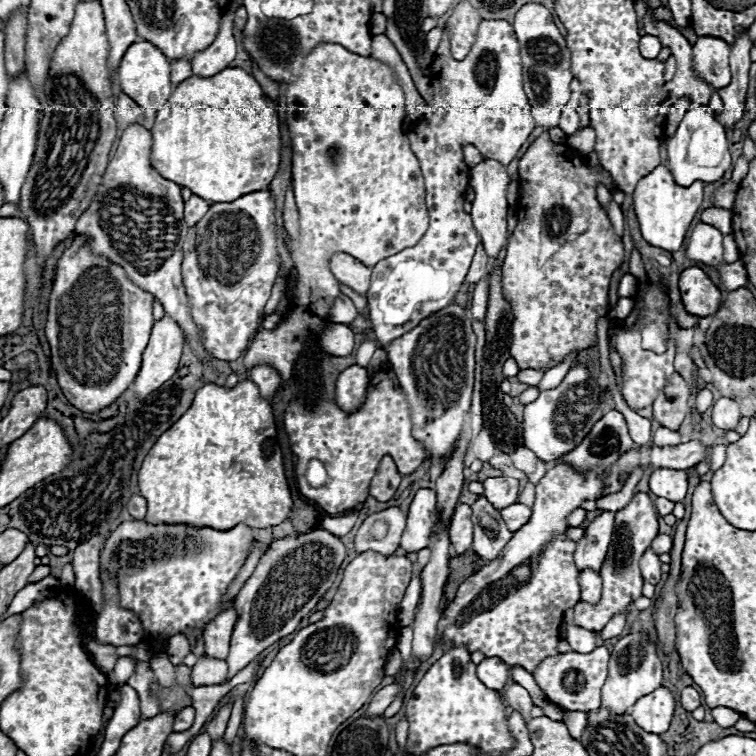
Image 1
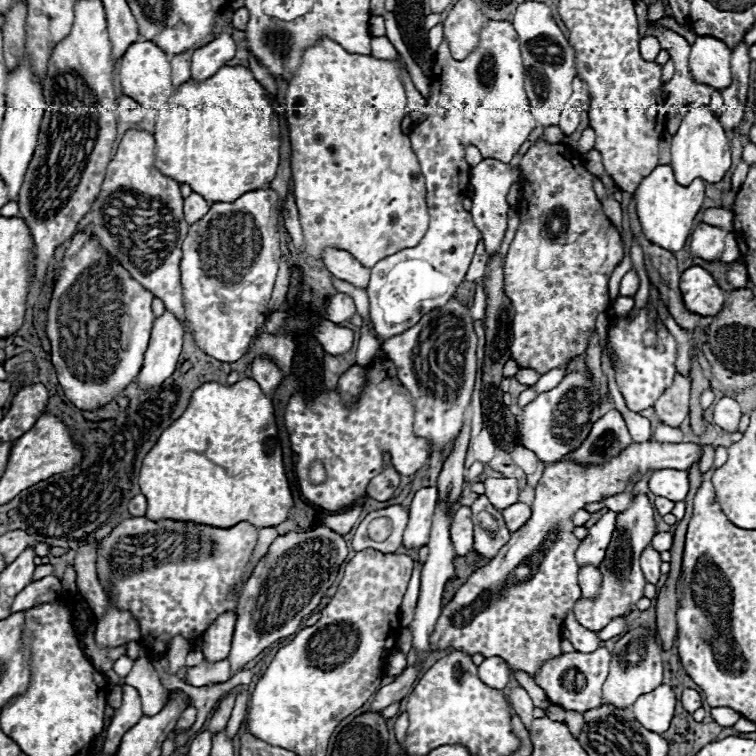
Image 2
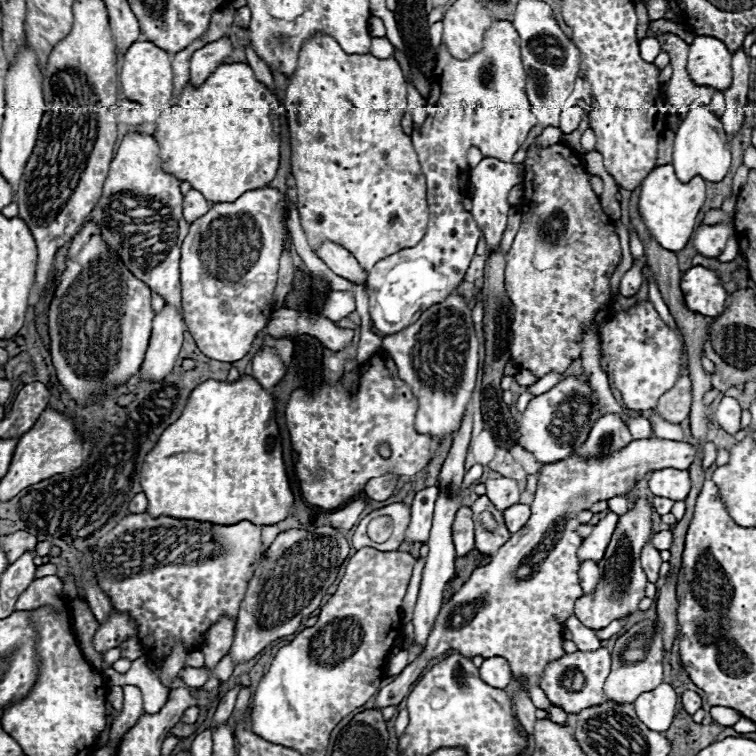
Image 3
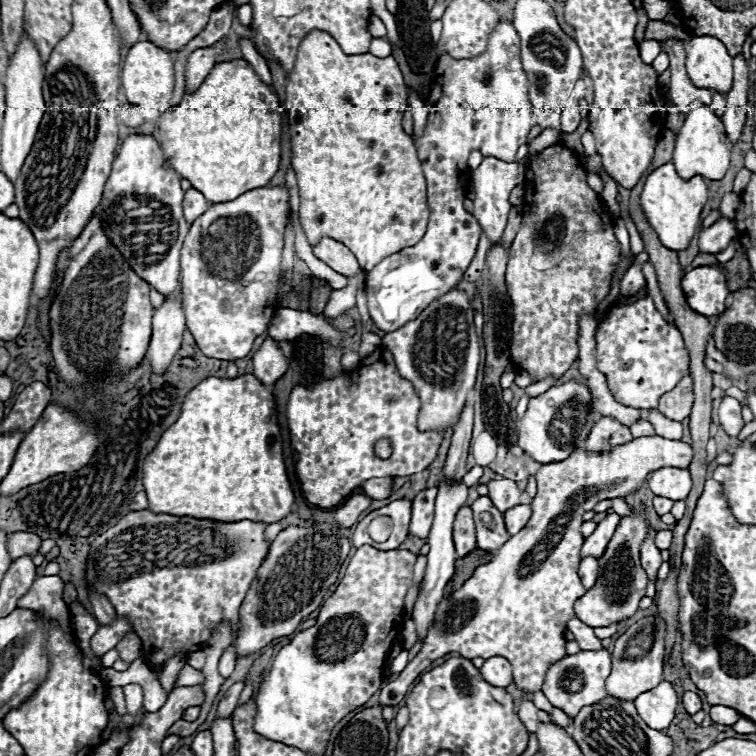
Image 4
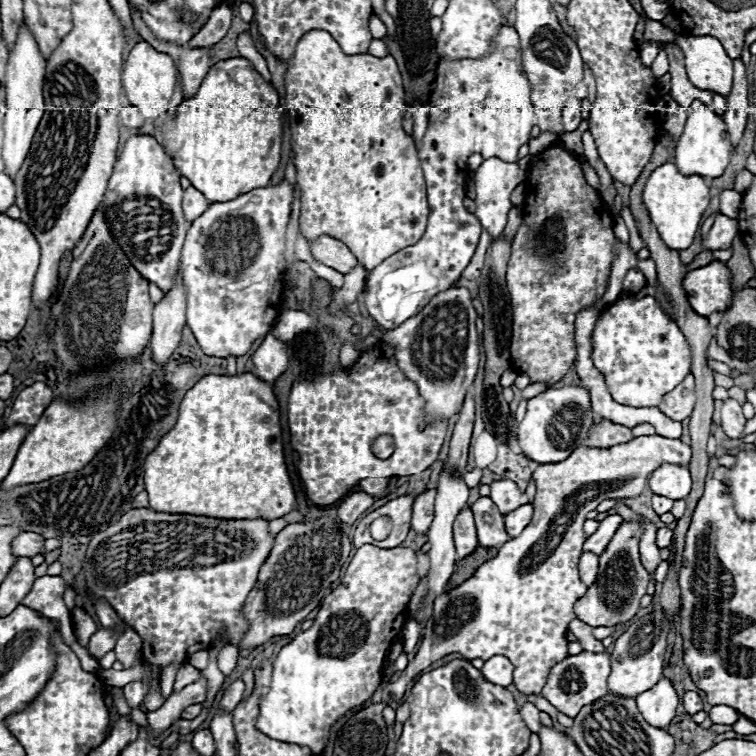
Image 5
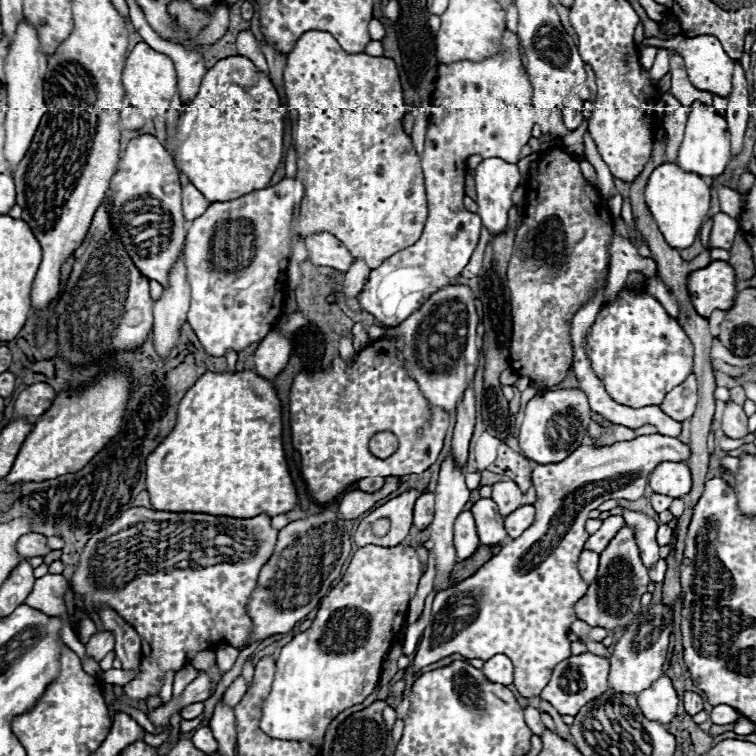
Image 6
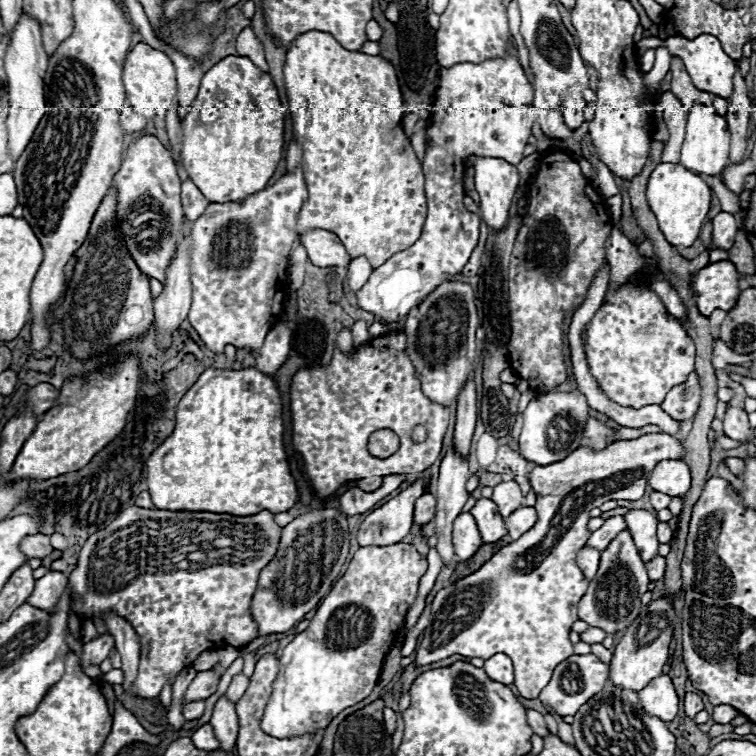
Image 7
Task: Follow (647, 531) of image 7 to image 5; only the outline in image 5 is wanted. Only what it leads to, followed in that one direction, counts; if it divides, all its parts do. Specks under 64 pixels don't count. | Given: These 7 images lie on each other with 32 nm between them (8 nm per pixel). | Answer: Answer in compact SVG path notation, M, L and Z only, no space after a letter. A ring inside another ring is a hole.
M616 502L616 508L620 512L620 516L624 520L632 520L632 522L638 522L642 526L642 536L640 536L640 558L642 558L642 564L648 572L654 572L658 562L660 562L660 548L656 546L656 526L654 522L650 522L648 518L644 518L642 514L636 514L632 512L630 508L622 506L620 502Z

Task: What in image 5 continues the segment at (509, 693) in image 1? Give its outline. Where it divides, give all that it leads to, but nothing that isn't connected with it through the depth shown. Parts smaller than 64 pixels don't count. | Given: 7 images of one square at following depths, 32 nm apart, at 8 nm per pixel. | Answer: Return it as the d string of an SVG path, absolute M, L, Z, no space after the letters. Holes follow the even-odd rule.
M524 704L520 712L522 712L522 718L524 718L526 726L528 726L528 728L530 728L534 734L538 734L538 732L540 732L540 728L542 728L540 718L538 718L540 710L538 710L536 706L532 706L532 704Z

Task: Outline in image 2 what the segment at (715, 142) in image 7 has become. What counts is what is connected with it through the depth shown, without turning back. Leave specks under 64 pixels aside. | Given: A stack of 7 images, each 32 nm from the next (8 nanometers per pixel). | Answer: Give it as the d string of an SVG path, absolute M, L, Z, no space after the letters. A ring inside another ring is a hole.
M690 106L680 122L678 132L672 138L672 160L670 166L680 184L690 184L694 178L706 182L720 182L730 168L730 142L718 118L704 106Z

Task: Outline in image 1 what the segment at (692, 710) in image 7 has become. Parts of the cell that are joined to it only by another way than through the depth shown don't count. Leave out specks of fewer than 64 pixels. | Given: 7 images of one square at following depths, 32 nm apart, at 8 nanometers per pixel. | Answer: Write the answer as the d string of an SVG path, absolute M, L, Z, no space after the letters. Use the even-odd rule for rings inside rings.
M684 688L684 690L682 690L680 704L682 704L688 712L692 712L692 710L696 710L696 708L700 706L700 694L698 694L694 688Z

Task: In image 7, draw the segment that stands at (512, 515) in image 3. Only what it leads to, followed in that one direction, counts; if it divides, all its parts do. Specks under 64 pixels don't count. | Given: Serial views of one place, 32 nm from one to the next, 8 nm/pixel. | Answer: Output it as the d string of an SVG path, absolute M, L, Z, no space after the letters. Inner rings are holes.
M530 506L518 508L516 512L512 512L506 518L506 526L508 526L508 534L516 540L520 538L524 532L528 532L528 528L532 528L532 524L536 524L536 510Z

